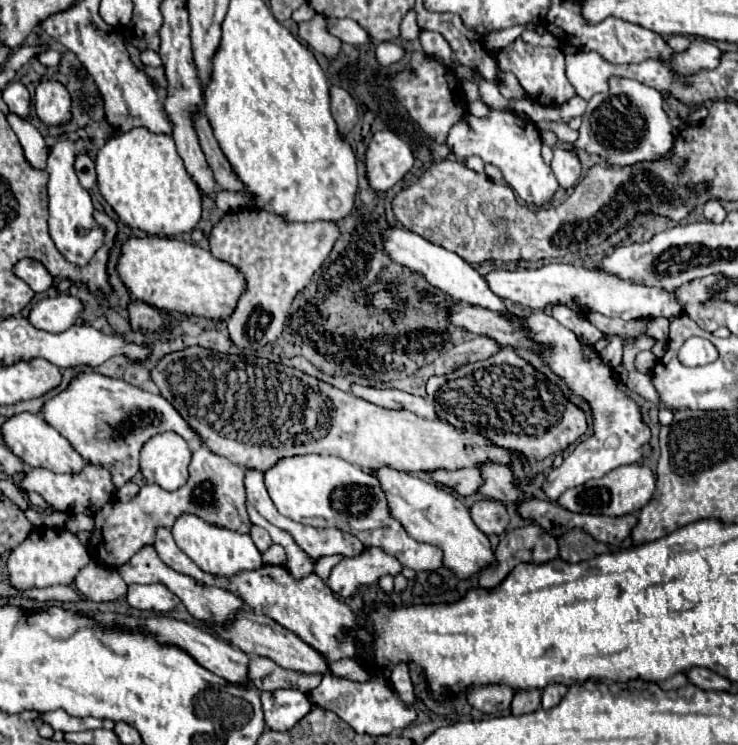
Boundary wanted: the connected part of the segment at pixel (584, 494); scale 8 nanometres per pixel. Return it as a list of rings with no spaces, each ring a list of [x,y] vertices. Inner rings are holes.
[[[629,464],[629,466],[619,466],[611,472],[607,472],[599,480],[587,480],[581,486],[575,486],[567,490],[561,498],[559,504],[571,512],[581,512],[581,514],[605,514],[605,516],[625,516],[639,512],[651,498],[655,490],[655,476],[647,466],[641,464]]]

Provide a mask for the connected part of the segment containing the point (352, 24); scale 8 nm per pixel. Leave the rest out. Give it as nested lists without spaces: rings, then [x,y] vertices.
[[[327,18],[327,26],[333,36],[337,36],[341,42],[347,42],[347,44],[361,46],[371,40],[369,32],[351,18]]]

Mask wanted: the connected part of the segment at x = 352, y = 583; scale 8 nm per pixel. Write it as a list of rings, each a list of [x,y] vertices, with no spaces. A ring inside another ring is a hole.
[[[365,548],[359,556],[343,558],[339,564],[333,566],[327,586],[341,596],[353,596],[357,586],[373,584],[385,574],[399,574],[401,564],[395,556],[385,554],[381,548]]]

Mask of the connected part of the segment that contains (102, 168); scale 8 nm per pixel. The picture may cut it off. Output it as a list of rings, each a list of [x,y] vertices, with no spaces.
[[[147,128],[115,134],[97,152],[95,168],[101,196],[127,226],[155,236],[181,236],[197,226],[203,198],[187,174],[171,134],[155,134]]]

